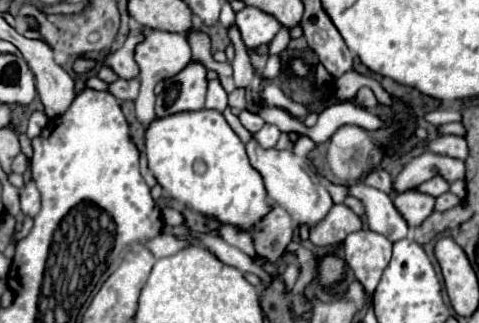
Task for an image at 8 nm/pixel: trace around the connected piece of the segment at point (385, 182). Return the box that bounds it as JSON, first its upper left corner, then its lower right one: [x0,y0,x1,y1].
[364,169,392,193]

